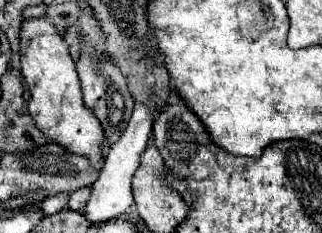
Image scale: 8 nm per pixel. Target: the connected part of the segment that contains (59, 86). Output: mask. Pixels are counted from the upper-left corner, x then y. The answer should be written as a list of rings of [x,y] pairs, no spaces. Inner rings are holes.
[[[46,18],[24,20],[22,34],[20,34],[20,56],[22,56],[20,58],[22,76],[28,90],[32,92],[32,98],[28,102],[28,112],[34,124],[38,126],[38,130],[46,138],[70,150],[72,154],[88,158],[92,166],[104,164],[106,138],[102,132],[102,124],[94,116],[94,112],[84,106],[80,78],[76,74],[74,60],[68,54],[68,46]]]

